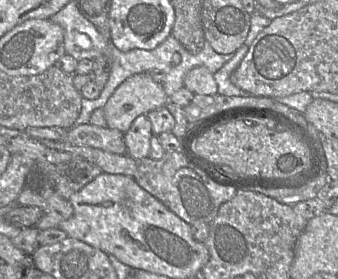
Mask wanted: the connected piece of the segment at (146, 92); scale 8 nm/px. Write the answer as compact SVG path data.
M149 73L126 79L103 107L107 127L126 133L140 115L165 107L170 97Z

